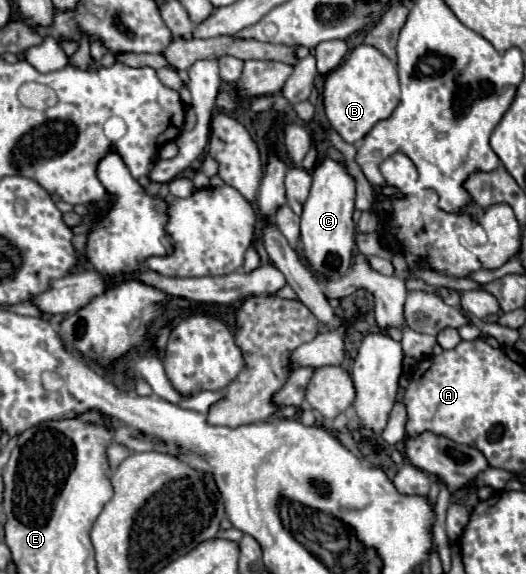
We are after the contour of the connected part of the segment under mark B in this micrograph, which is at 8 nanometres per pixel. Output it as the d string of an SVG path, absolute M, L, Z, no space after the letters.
M360 44L346 56L346 60L336 70L324 76L322 100L330 126L346 142L354 144L362 140L376 122L388 118L392 110L398 106L400 84L398 84L396 64L388 60L380 50L368 44Z

